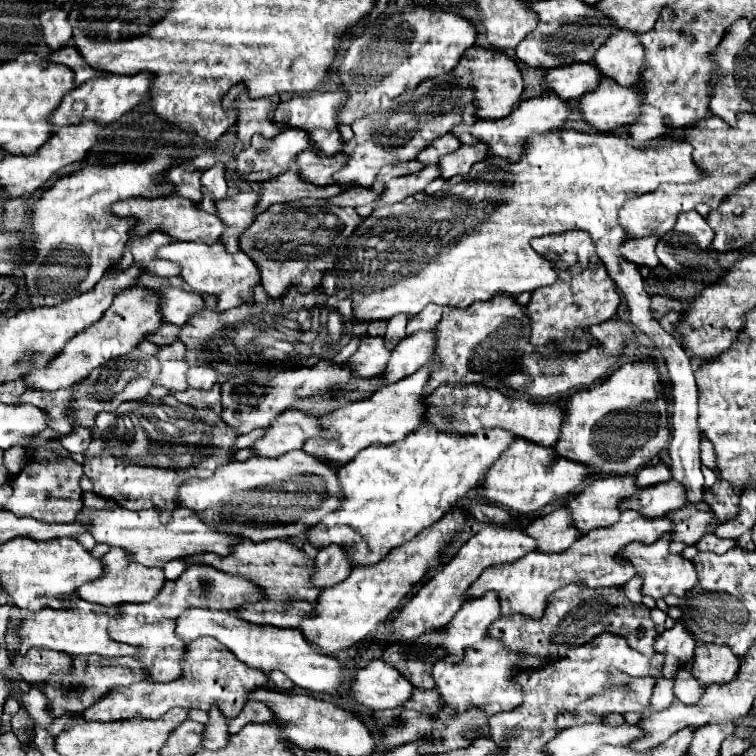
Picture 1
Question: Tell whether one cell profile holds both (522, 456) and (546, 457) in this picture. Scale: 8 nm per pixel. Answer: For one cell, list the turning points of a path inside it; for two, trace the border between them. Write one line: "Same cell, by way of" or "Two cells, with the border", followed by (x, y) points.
Same cell, by way of (533, 460)

